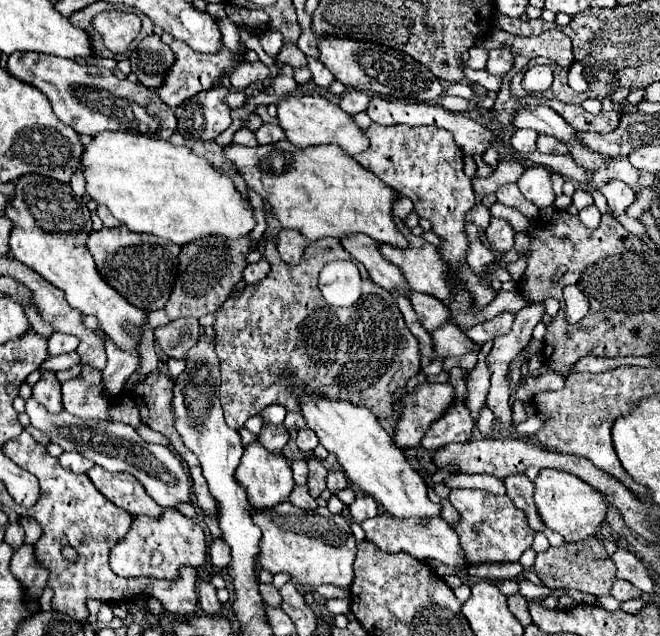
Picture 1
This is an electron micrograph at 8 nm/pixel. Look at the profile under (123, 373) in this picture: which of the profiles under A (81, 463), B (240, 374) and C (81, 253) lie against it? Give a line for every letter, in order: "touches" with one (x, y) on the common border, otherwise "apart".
A: apart
B: apart
C: touches (121, 348)

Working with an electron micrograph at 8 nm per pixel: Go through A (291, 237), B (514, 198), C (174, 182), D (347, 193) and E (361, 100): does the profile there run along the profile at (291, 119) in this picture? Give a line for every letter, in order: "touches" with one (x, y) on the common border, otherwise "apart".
A: apart
B: apart
C: apart
D: touches (320, 144)
E: touches (344, 110)

